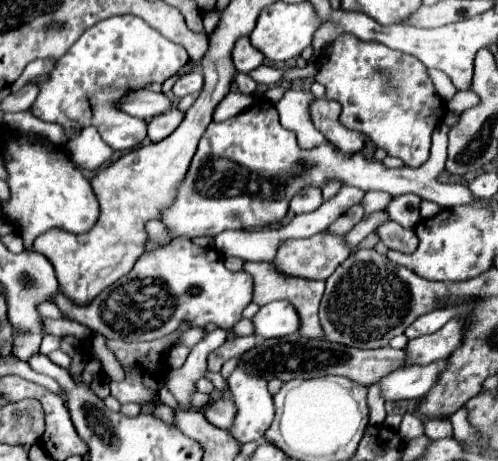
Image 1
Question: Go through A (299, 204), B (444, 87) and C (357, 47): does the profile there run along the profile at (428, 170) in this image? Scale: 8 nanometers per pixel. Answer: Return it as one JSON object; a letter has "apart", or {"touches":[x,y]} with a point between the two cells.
{"A":{"touches":[300,191]},"B":"apart","C":{"touches":[429,150]}}

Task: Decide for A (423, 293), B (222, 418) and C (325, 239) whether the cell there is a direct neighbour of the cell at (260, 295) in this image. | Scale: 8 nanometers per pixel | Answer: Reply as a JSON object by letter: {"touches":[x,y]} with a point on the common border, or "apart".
{"A":{"touches":[318,311]},"B":"apart","C":{"touches":[293,277]}}

